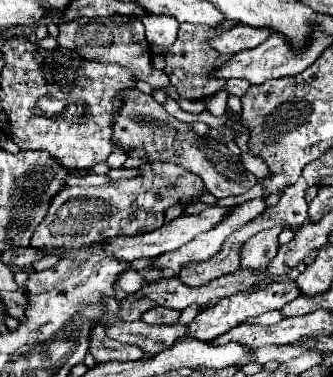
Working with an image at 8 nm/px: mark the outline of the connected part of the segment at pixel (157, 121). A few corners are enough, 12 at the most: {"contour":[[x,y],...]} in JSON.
{"contour":[[125,89],[113,145],[175,163],[215,197],[257,177],[223,143],[197,135],[151,95]]}

